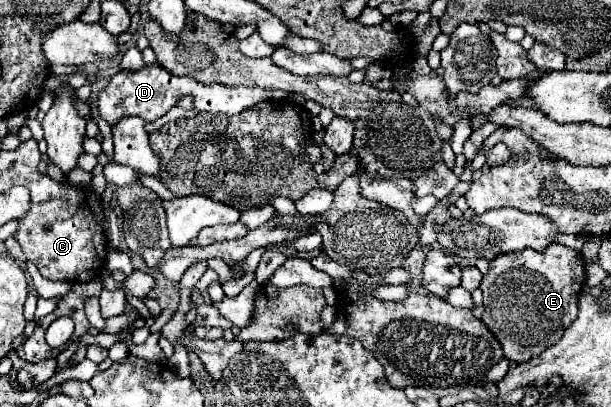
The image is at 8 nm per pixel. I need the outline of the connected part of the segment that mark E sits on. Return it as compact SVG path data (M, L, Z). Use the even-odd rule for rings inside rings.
M551 244L545 252L535 250L521 250L521 252L509 252L497 256L489 264L489 274L483 276L481 292L483 292L483 316L481 320L489 328L489 332L499 340L503 354L511 362L525 362L537 354L541 354L545 348L553 346L557 340L561 340L563 330L569 328L569 324L577 318L577 300L579 292L585 286L585 264L583 256L567 246ZM533 272L545 276L545 278L533 278Z

